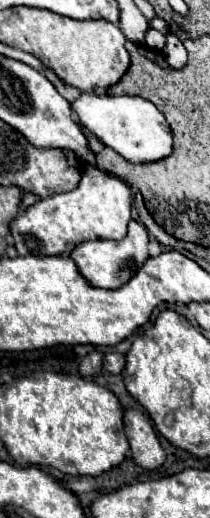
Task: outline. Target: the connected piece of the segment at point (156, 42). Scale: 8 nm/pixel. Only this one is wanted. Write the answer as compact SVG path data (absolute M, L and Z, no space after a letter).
M152 26L146 30L144 40L146 40L146 46L150 46L150 48L154 48L154 50L162 50L162 48L164 48L164 44L166 44L164 34L160 34L160 32L158 32L158 30L154 30Z

